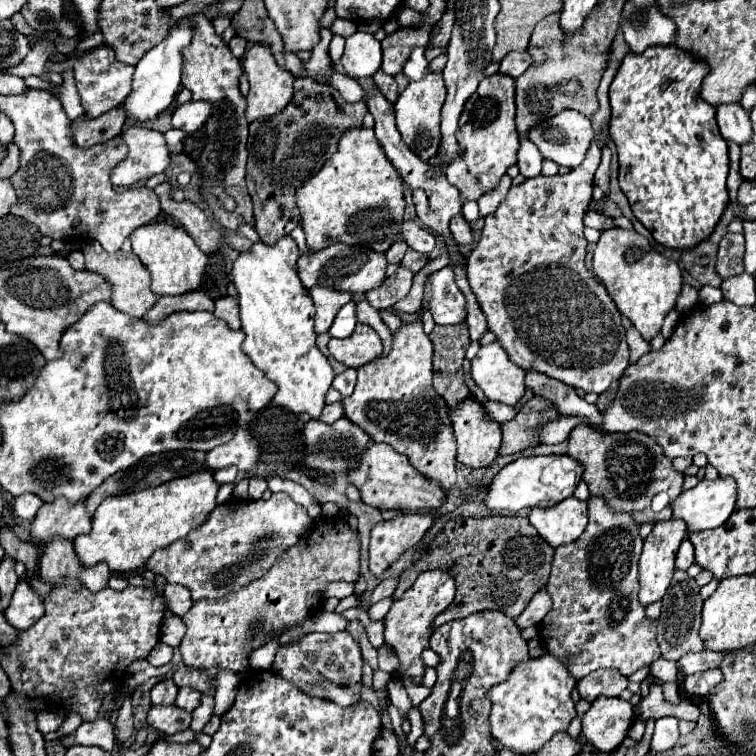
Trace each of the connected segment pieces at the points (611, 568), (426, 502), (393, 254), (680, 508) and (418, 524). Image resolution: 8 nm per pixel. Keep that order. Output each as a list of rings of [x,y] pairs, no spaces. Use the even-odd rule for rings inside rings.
[[[589,497],[587,503],[589,523],[583,535],[555,549],[547,583],[553,609],[541,623],[541,635],[549,653],[569,661],[569,671],[577,681],[601,667],[619,669],[629,677],[661,657],[655,639],[657,621],[647,619],[645,607],[637,599],[637,563],[643,539],[639,525],[625,511],[611,511],[601,497]]]
[[[371,443],[371,447],[361,455],[361,461],[347,471],[347,481],[361,491],[361,499],[371,507],[399,509],[415,513],[417,509],[439,509],[447,501],[447,493],[439,483],[425,479],[417,473],[405,455],[399,455],[385,443]]]
[[[397,241],[397,243],[393,243],[393,245],[389,247],[389,251],[385,253],[385,255],[387,255],[387,261],[389,261],[389,263],[399,263],[399,261],[403,259],[405,251],[407,251],[407,245],[405,245],[403,241]]]
[[[703,479],[675,499],[673,517],[683,519],[687,523],[687,531],[715,529],[735,511],[735,495],[735,479]]]
[[[397,515],[389,521],[379,521],[371,529],[369,569],[381,577],[407,549],[415,547],[427,529],[433,525],[431,515]]]

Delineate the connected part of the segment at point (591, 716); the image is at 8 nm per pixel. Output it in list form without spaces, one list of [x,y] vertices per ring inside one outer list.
[[[597,697],[583,715],[583,737],[597,751],[615,751],[633,725],[633,707],[619,697]]]

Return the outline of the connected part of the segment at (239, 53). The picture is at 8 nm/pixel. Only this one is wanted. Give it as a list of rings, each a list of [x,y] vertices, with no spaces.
[[[235,35],[235,37],[229,41],[229,49],[231,49],[231,53],[233,53],[237,59],[241,59],[241,57],[245,55],[245,49],[247,49],[247,41],[245,41],[243,37]]]

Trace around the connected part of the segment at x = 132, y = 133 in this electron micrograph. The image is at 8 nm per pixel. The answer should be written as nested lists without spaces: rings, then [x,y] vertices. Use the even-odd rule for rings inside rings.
[[[139,125],[129,127],[121,133],[121,139],[129,147],[129,155],[111,173],[111,183],[131,187],[139,181],[147,181],[153,175],[163,173],[171,163],[165,137],[159,131],[145,129]]]

